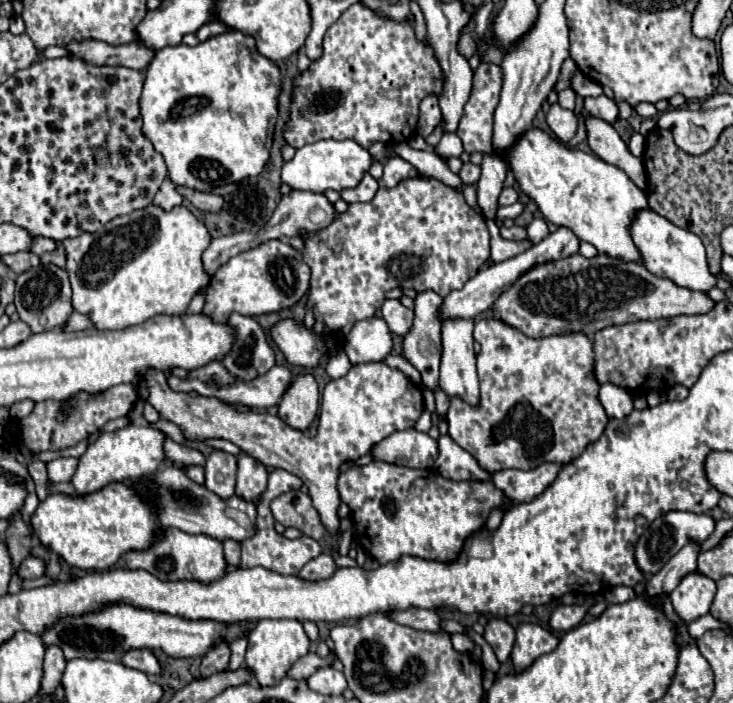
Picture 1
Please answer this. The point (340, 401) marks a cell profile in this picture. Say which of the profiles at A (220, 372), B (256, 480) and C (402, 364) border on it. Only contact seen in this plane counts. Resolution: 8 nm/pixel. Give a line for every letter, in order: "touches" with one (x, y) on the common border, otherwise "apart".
A: touches (196, 394)
B: touches (254, 457)
C: touches (400, 371)

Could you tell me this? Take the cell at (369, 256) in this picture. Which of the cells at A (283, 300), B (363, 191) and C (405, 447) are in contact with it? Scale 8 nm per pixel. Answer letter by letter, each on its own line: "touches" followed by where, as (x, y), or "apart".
A: touches (309, 271)
B: touches (365, 201)
C: apart

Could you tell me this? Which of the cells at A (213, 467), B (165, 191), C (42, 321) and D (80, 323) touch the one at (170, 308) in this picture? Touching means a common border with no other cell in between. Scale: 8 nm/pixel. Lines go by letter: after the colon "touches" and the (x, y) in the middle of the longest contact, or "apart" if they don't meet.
A: apart
B: touches (163, 208)
C: touches (70, 288)
D: touches (85, 315)

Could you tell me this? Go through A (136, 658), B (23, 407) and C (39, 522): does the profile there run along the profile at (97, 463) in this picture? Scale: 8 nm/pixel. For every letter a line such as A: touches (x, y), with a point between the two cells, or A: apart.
A: apart
B: apart
C: touches (99, 488)

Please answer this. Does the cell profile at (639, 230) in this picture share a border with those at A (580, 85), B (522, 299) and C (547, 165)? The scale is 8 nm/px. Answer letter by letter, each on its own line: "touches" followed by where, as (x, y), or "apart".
A: apart
B: touches (669, 279)
C: touches (631, 236)

